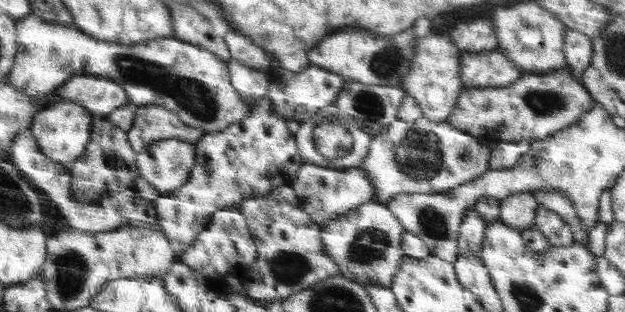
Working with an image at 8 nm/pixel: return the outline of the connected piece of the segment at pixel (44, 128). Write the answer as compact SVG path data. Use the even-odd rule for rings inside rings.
M74 100L52 101L38 111L30 129L44 156L70 166L85 154L86 145L92 136L94 120L95 117L90 114L90 110Z

